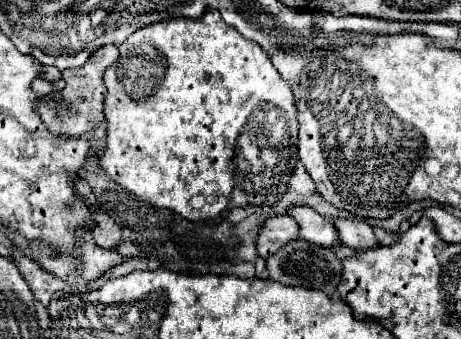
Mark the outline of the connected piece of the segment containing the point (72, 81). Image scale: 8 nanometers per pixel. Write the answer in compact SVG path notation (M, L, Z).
M106 45L100 47L82 67L74 67L74 69L66 69L62 71L62 79L66 81L66 87L62 89L62 97L70 103L70 111L66 115L58 115L54 103L40 103L40 115L46 123L46 127L58 135L70 135L70 137L82 137L90 131L94 131L96 127L104 125L104 99L106 99L106 87L102 83L102 75L104 71L118 59L118 47L116 45Z

